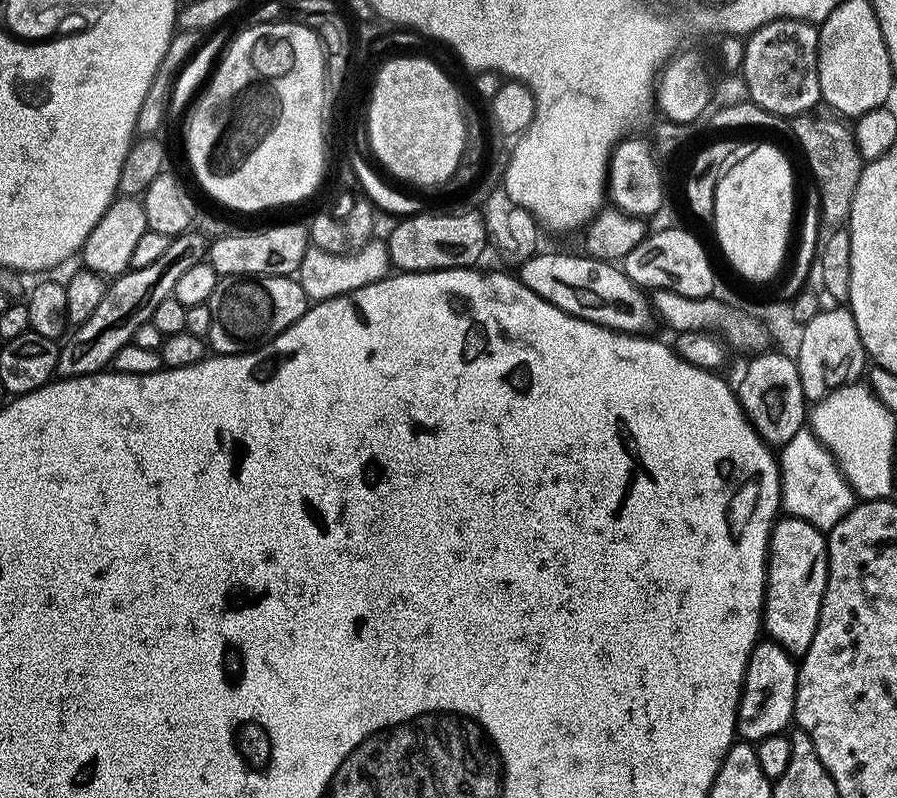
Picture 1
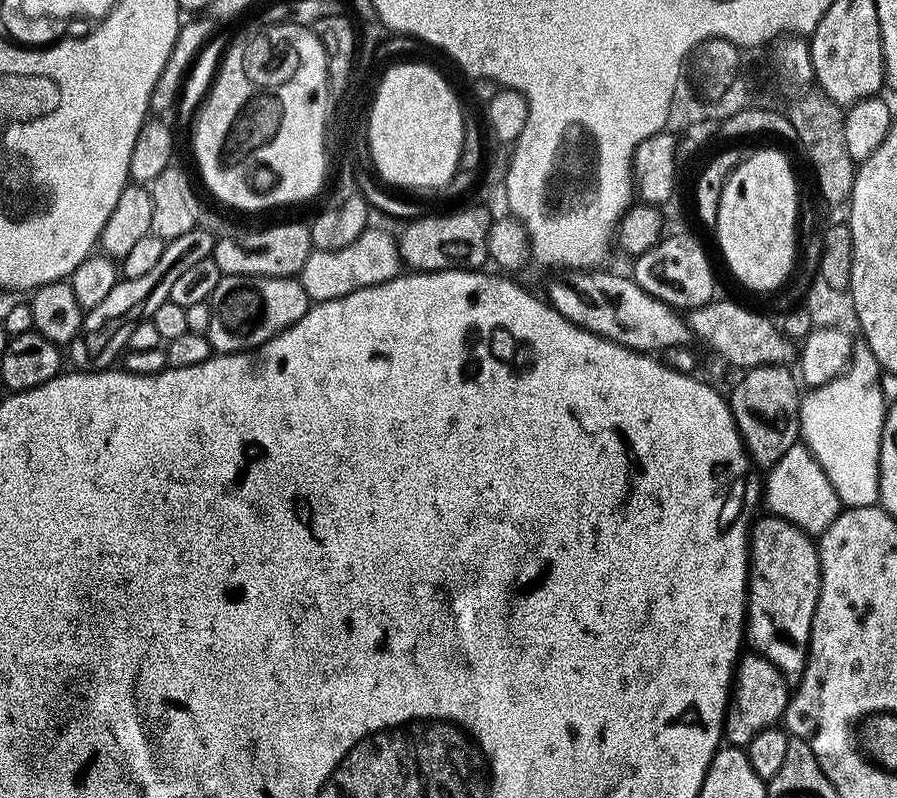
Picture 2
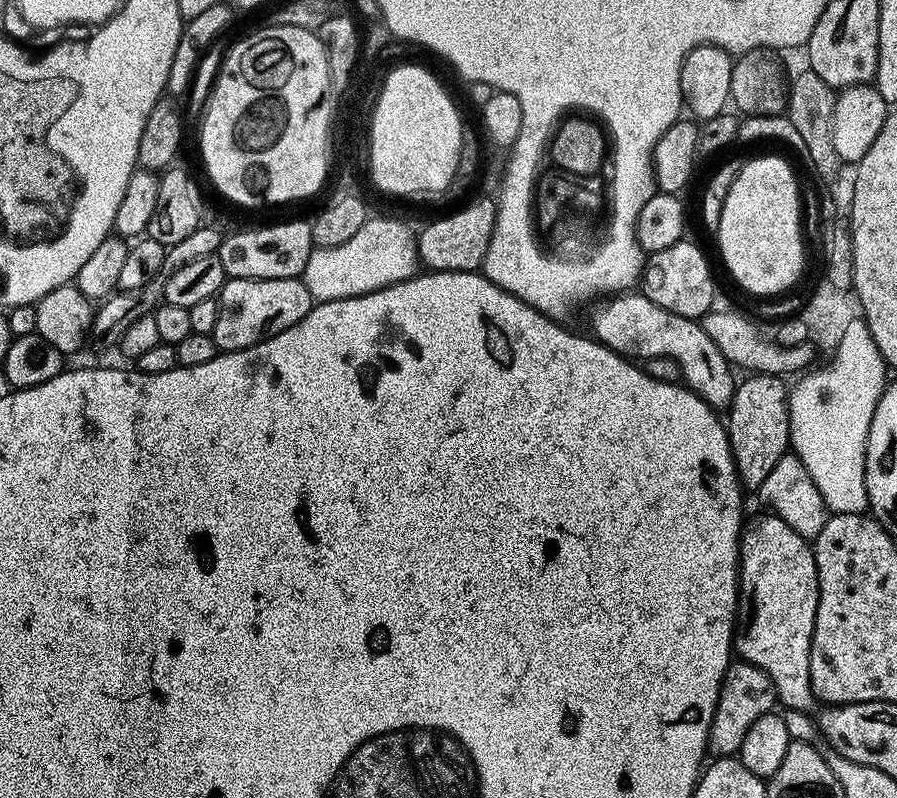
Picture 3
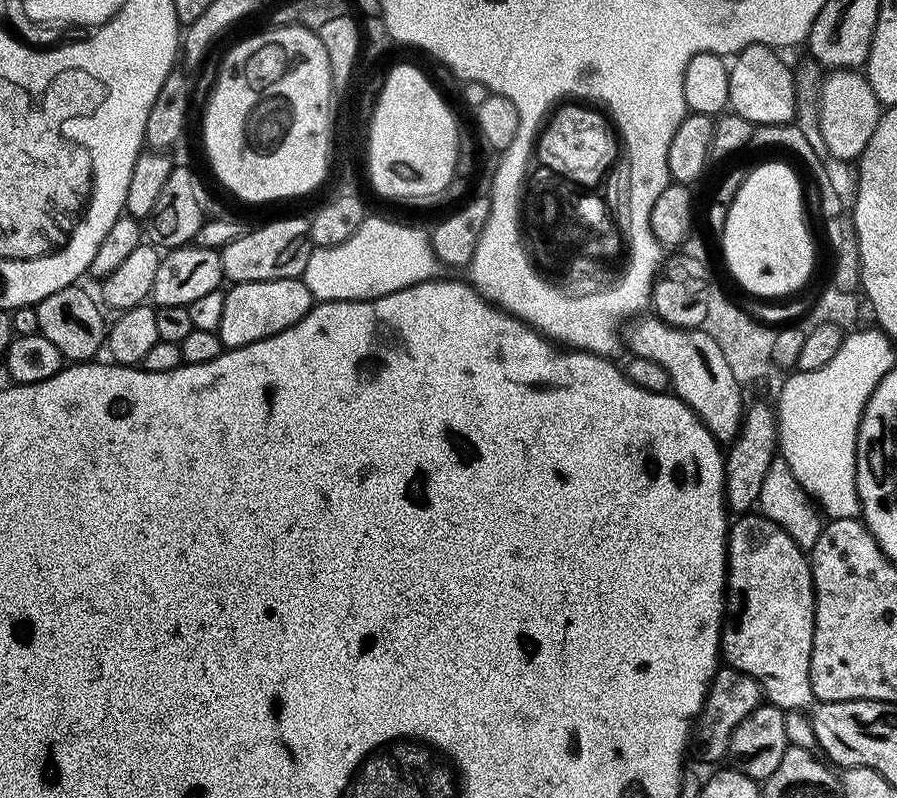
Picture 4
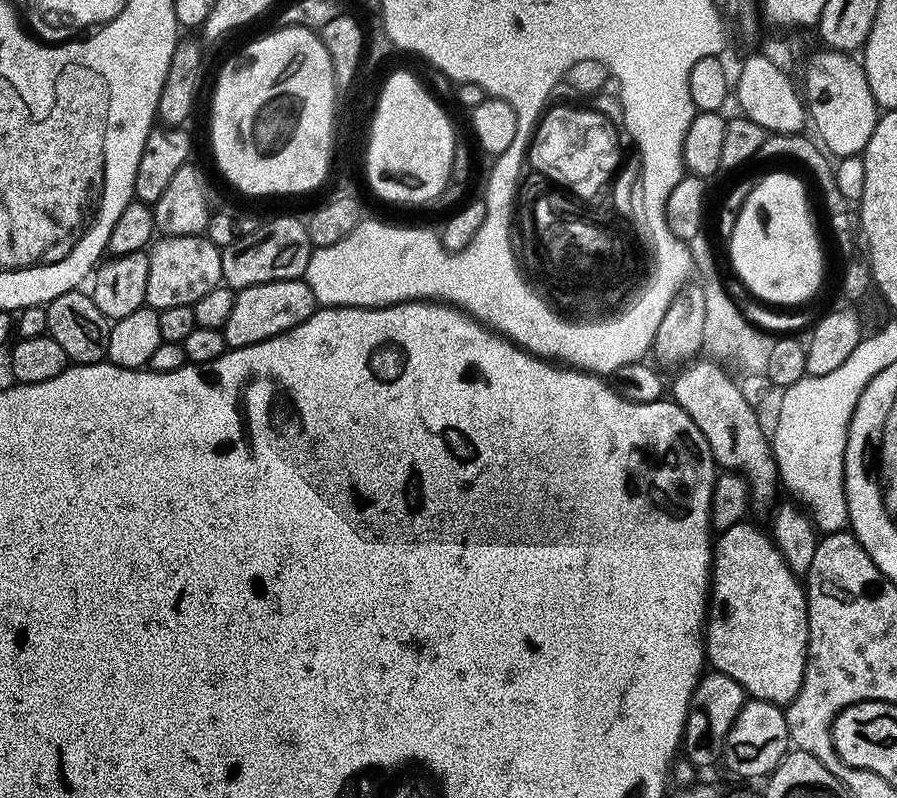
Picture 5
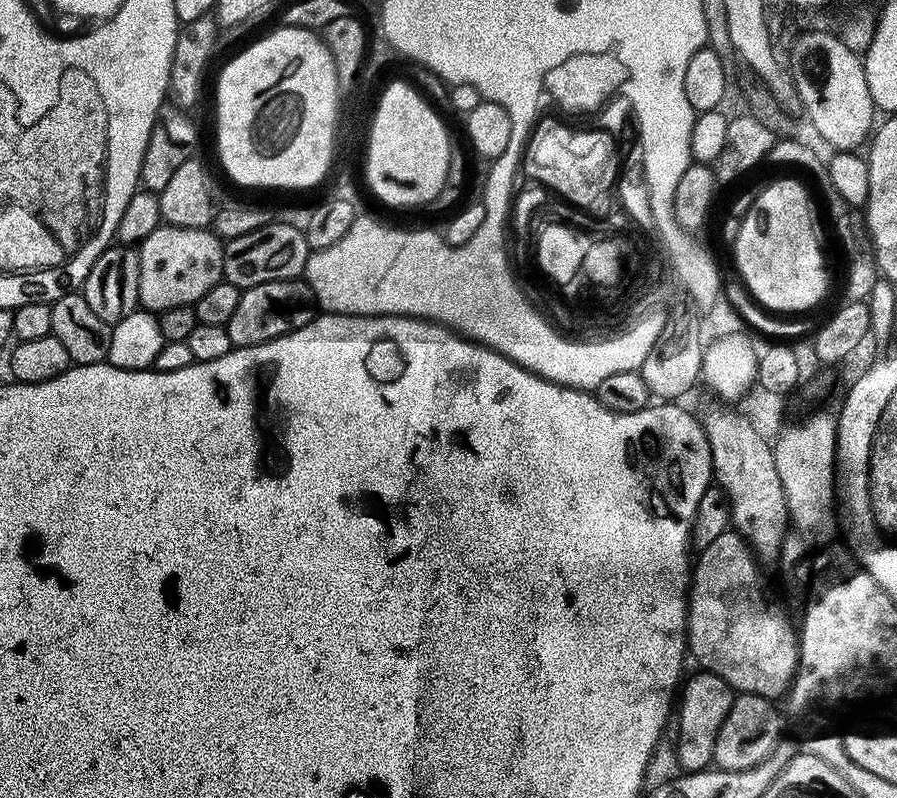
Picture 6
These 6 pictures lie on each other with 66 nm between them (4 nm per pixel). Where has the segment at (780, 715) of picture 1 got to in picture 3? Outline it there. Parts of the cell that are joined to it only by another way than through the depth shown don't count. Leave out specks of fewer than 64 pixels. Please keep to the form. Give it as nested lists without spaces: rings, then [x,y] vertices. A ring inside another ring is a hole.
[[[737,659],[729,664],[720,687],[720,697],[714,710],[712,725],[708,731],[708,752],[716,758],[732,758],[737,755],[746,738],[746,730],[758,722],[767,712],[777,707],[776,691],[770,678],[758,666]]]

